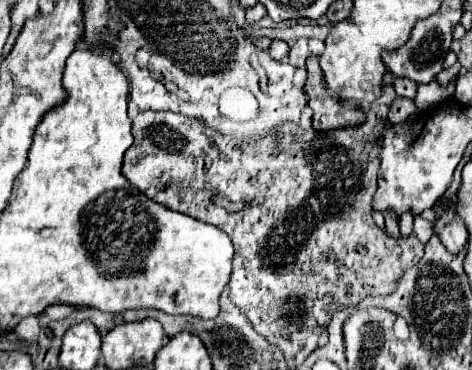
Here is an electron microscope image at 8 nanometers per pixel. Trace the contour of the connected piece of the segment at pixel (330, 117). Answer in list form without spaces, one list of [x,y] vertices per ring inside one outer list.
[[[311,55],[307,59],[307,81],[305,93],[309,99],[309,107],[313,109],[313,127],[315,129],[339,129],[347,125],[361,125],[365,121],[363,109],[357,107],[343,107],[335,97],[327,93],[325,79],[319,67],[319,57]]]

